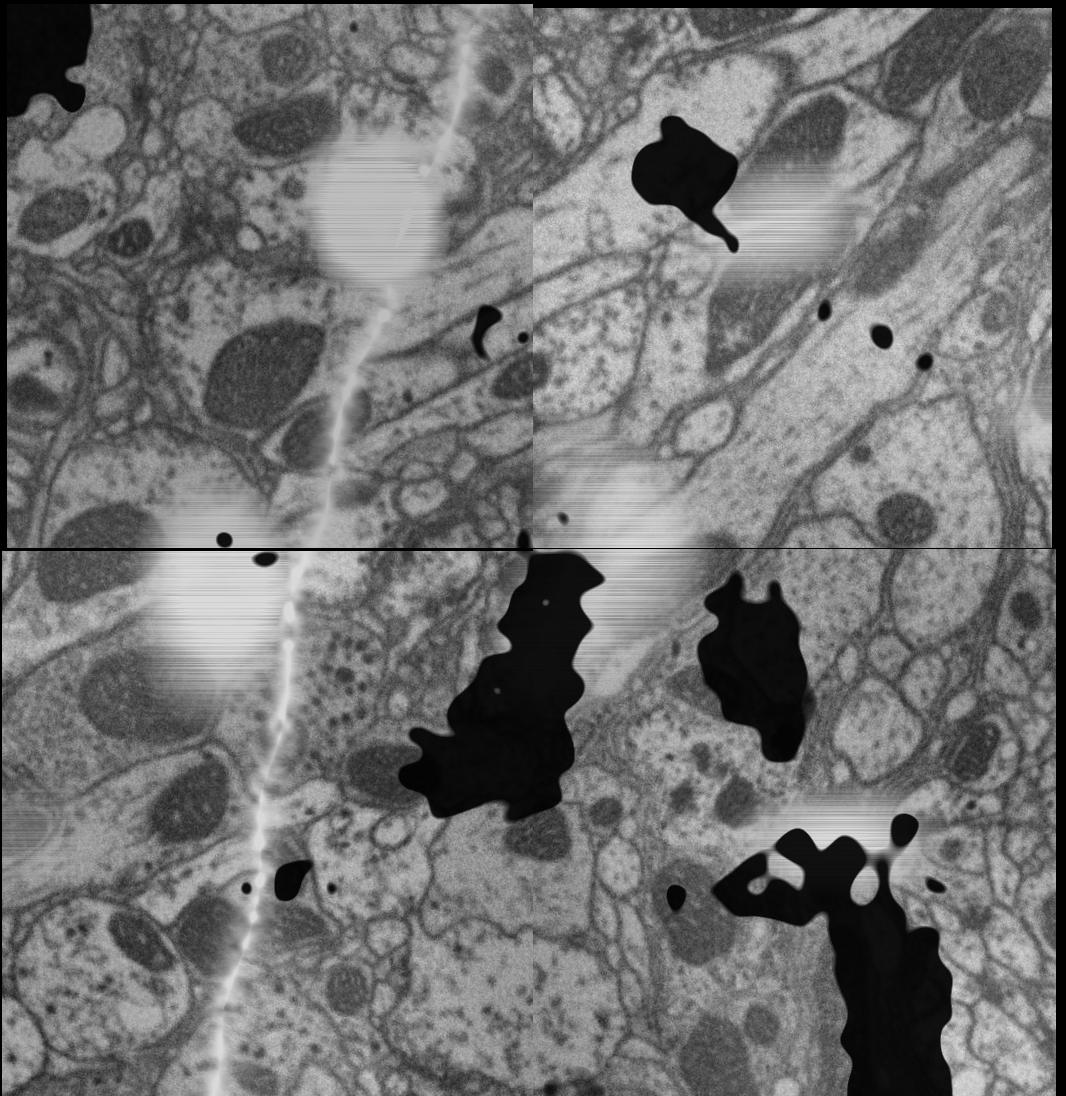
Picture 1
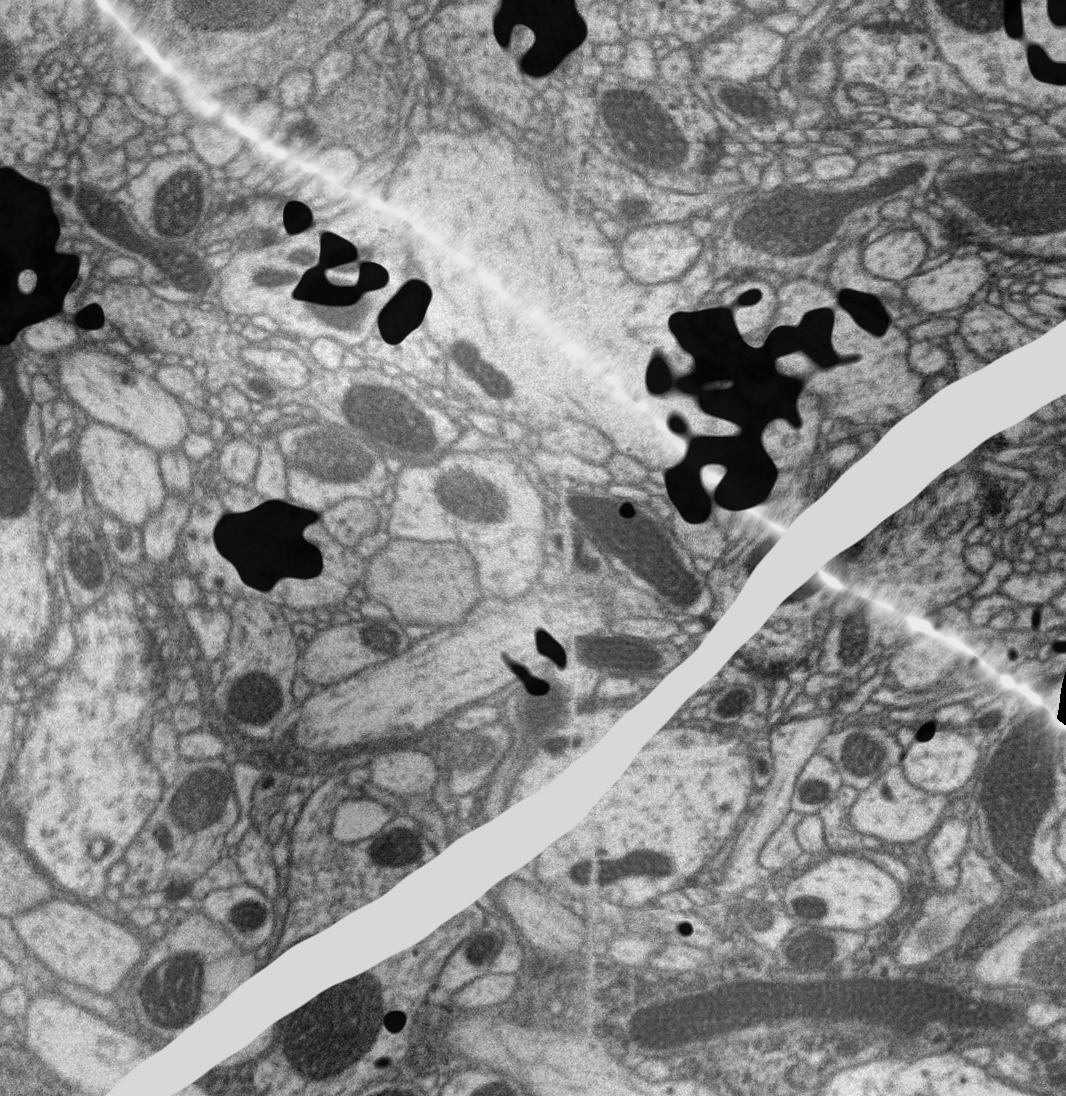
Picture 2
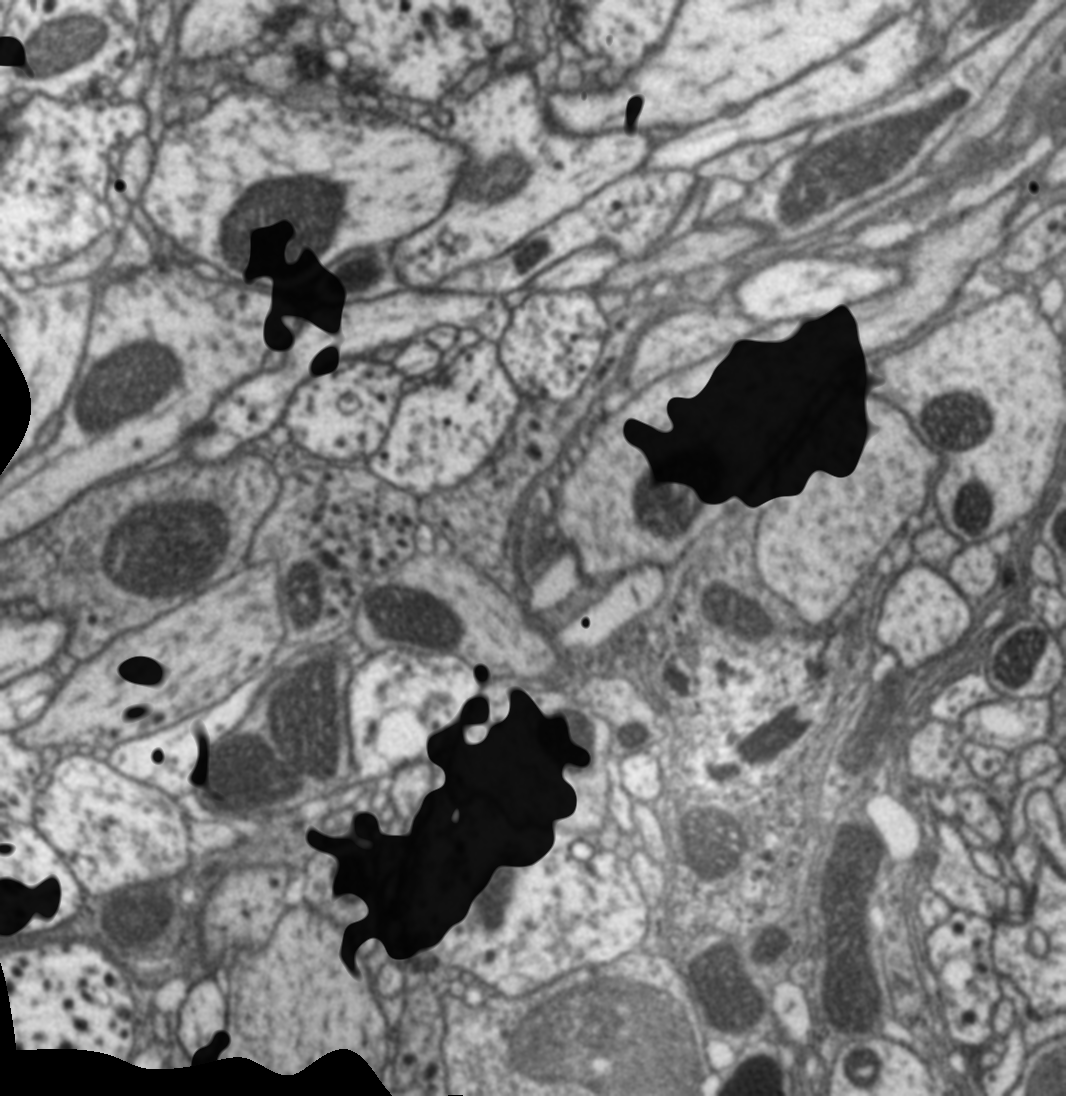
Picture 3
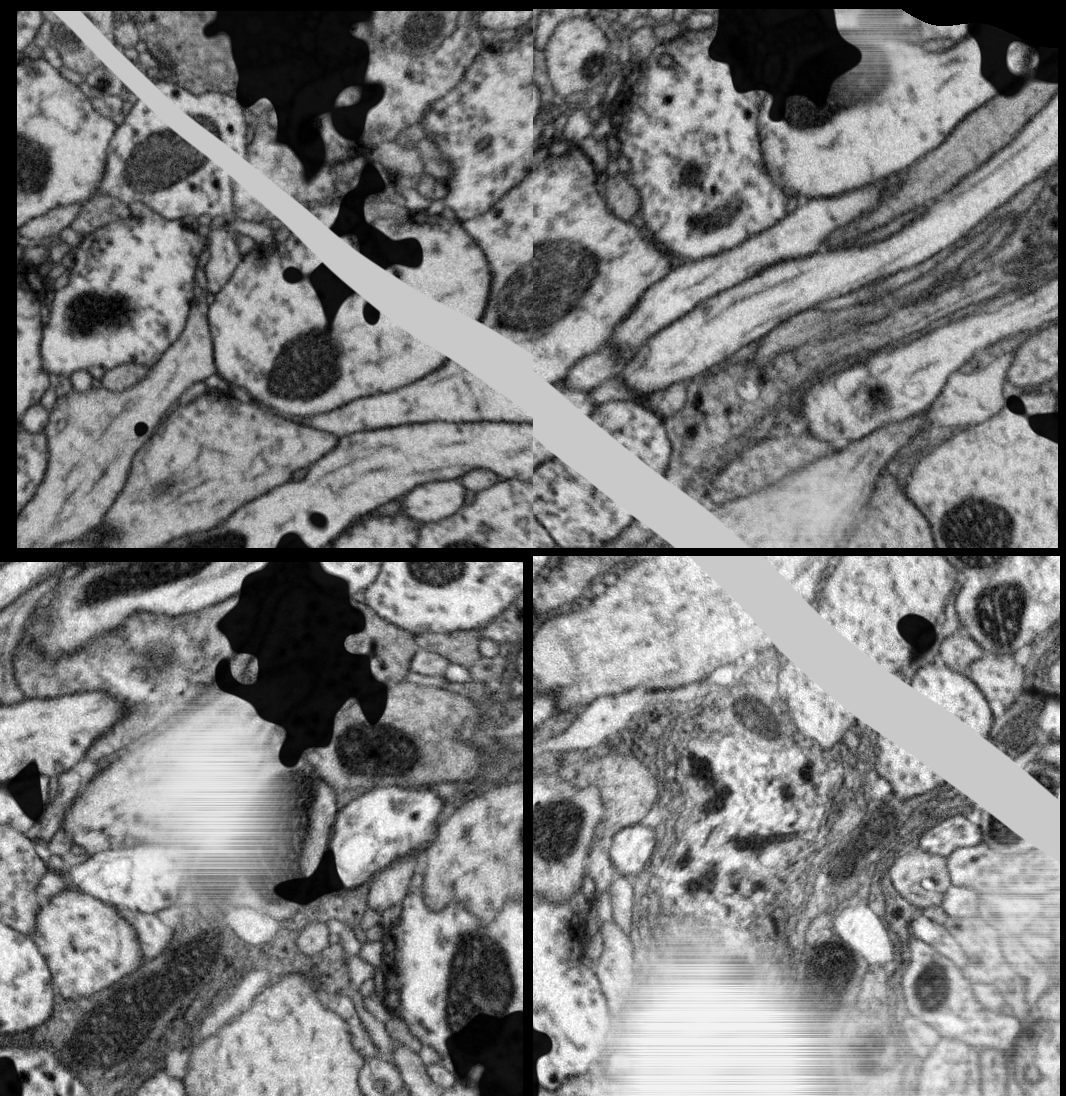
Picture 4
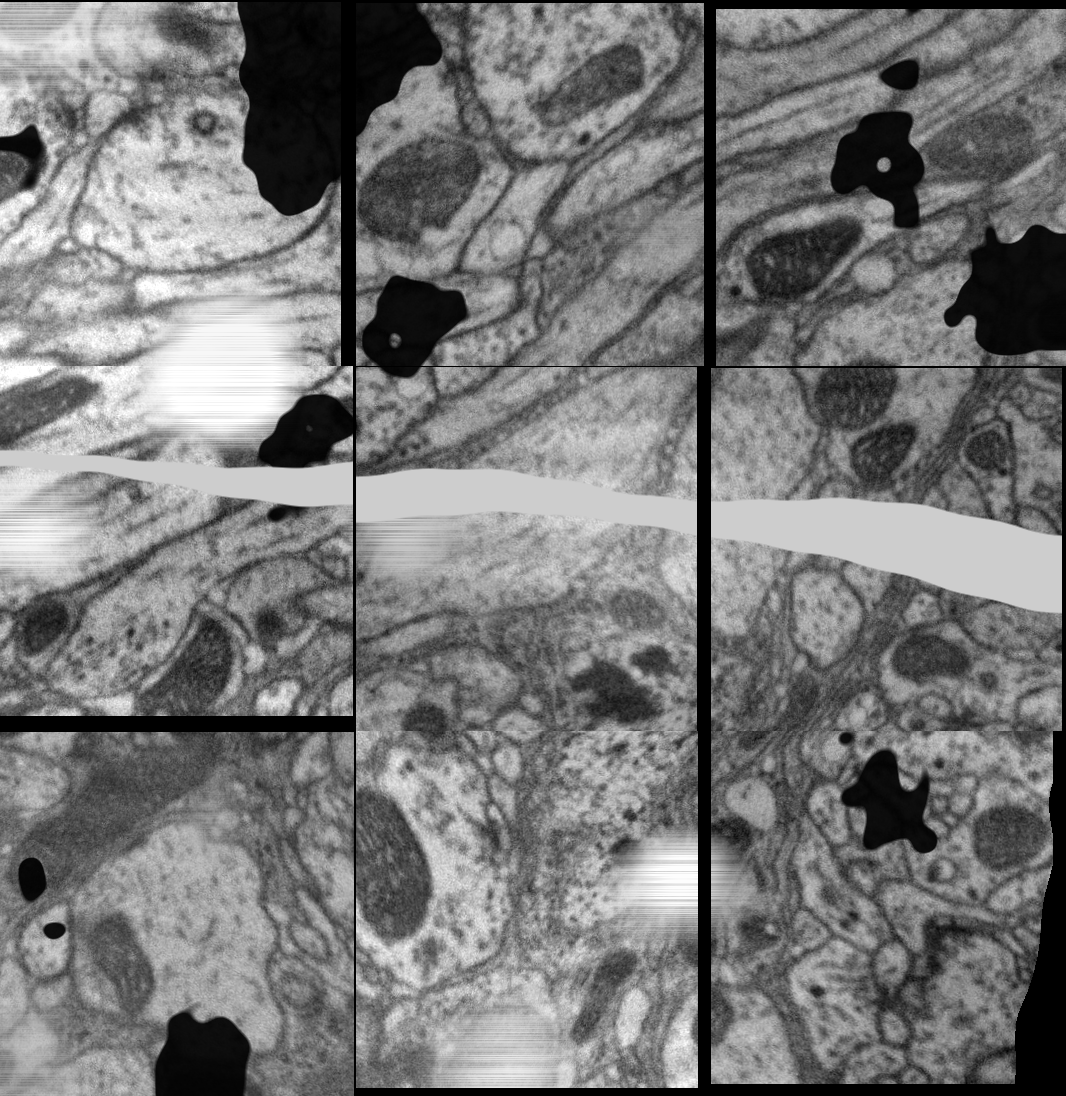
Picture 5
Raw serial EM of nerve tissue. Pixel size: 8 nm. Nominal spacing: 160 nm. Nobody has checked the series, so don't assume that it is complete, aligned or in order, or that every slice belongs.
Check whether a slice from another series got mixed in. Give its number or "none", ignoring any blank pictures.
2

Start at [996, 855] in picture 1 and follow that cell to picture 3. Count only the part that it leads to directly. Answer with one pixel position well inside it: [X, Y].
[1044, 821]

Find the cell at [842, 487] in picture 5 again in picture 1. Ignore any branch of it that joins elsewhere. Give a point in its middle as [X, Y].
[887, 655]

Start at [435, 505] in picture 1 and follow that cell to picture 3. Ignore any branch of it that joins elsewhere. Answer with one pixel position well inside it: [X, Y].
[420, 357]

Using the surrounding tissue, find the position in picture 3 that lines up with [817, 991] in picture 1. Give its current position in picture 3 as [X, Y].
[833, 905]

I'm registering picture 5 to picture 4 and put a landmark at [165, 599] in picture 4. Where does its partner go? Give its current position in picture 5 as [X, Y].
[88, 426]

